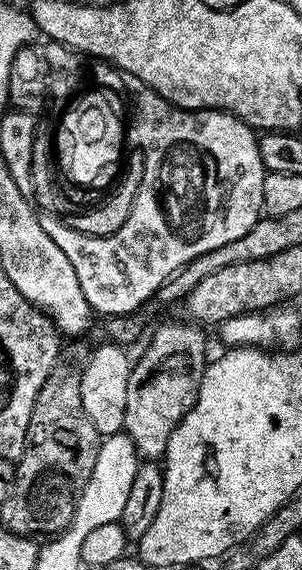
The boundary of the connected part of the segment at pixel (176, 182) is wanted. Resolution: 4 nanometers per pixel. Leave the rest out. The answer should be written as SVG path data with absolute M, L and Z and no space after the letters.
M129 78L127 82L129 93L136 95L136 108L132 111L132 119L130 115L130 126L127 128L126 135L131 142L133 139L138 146L144 147L144 152L142 152L144 172L142 173L140 188L134 197L134 205L130 209L130 217L126 217L122 229L118 229L109 235L87 235L81 231L75 231L72 227L67 227L57 215L51 215L49 211L37 210L36 213L38 225L42 225L46 237L50 237L50 241L54 241L54 245L58 245L58 249L62 249L62 253L66 253L70 266L78 277L78 285L82 285L82 293L86 293L86 301L91 305L97 316L128 317L136 313L132 311L138 310L147 299L151 300L156 292L160 290L160 286L167 279L172 278L176 272L181 271L190 261L194 261L194 257L198 257L202 253L210 253L210 249L218 249L222 245L236 240L237 237L242 237L242 233L246 233L246 229L253 227L262 218L264 210L263 181L266 172L260 157L258 135L253 128L242 122L231 111L183 111L182 108L175 107L173 103L165 101L161 95L155 95L154 92L148 90L148 87L142 81Z

